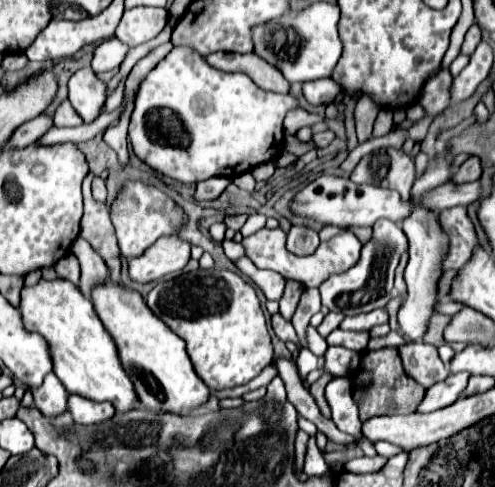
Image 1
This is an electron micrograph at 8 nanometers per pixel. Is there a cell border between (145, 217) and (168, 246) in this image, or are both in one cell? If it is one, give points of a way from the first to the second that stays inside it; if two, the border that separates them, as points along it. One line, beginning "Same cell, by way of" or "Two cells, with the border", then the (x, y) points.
Two cells, with the border (128, 260), (142, 255), (151, 245), (157, 242), (157, 239), (164, 236), (179, 236)

